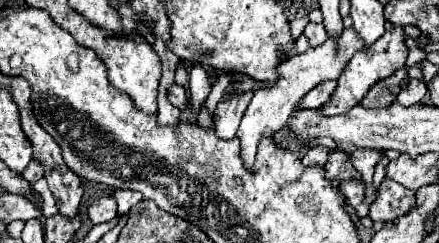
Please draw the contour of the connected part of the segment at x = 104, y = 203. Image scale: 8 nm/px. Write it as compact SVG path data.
M101 196L99 200L91 202L87 208L87 216L93 224L103 224L103 222L113 220L117 216L117 204L113 196Z

